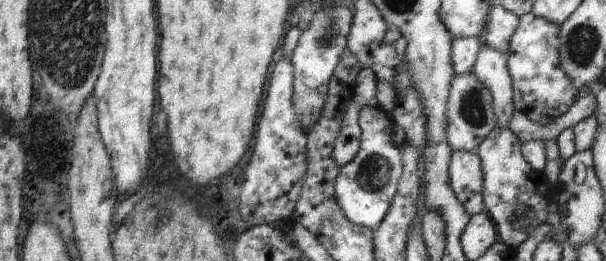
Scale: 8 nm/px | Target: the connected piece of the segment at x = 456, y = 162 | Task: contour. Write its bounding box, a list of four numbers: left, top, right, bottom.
[448,151,484,217]

